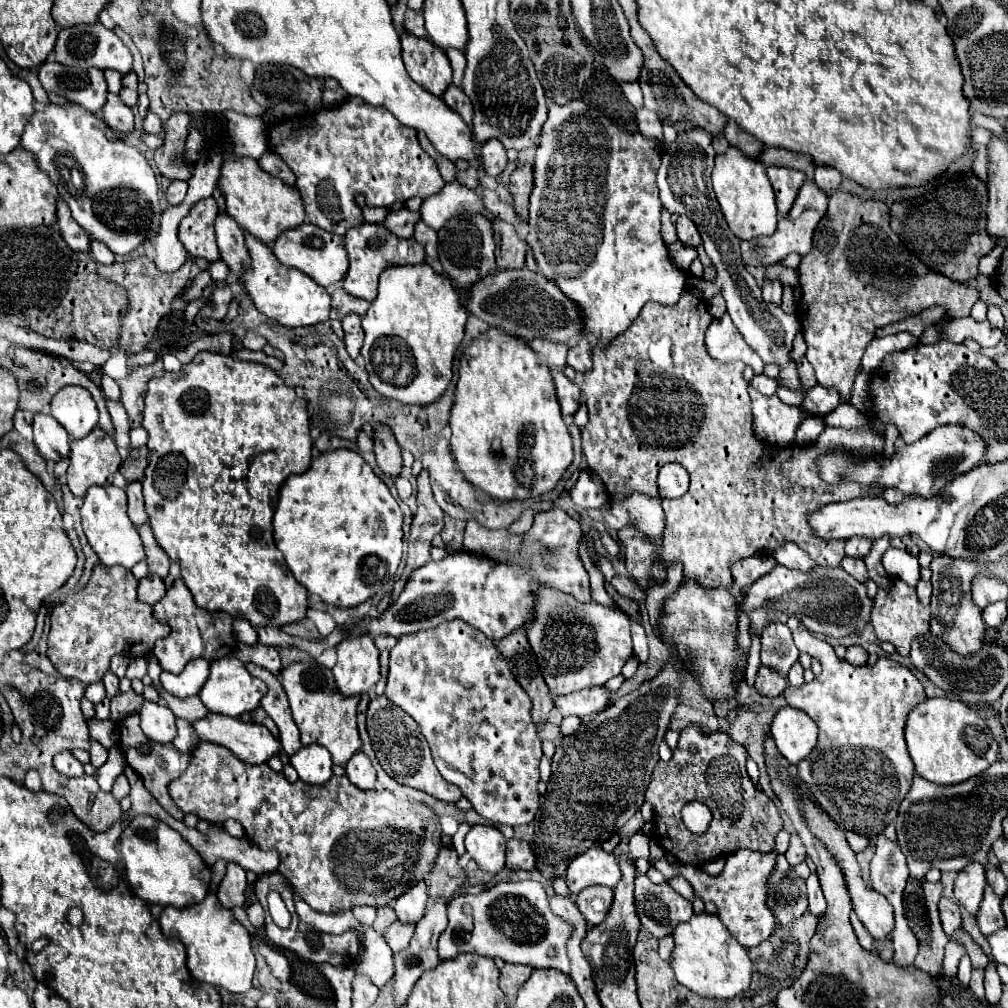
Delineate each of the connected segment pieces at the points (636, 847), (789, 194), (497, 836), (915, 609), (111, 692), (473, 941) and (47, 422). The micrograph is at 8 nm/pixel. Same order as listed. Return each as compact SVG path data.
M642 831L634 833L630 839L630 851L632 851L634 859L638 859L638 857L648 859L648 835Z
M766 167L766 173L770 177L770 183L776 193L776 205L778 205L778 215L784 217L792 209L792 203L796 201L796 195L806 181L806 175L802 171L792 171L786 167Z
M474 825L466 835L466 851L488 873L504 869L506 837L492 825Z
M896 581L894 589L890 593L878 589L878 595L874 597L876 607L872 609L872 625L876 631L876 637L880 641L890 641L896 645L898 655L908 657L910 645L918 635L924 635L930 627L930 609L922 607L916 597L916 589L910 587L904 581Z
M108 671L108 673L104 675L102 683L104 683L104 687L106 687L106 697L112 699L112 697L118 693L118 677L116 677L112 671Z
M534 879L526 881L504 881L476 895L458 895L448 903L448 927L438 939L440 959L454 959L460 953L478 953L492 959L500 957L504 963L528 965L532 969L558 969L564 975L570 975L570 959L566 953L566 943L572 937L574 927L552 913L548 905L546 891L542 883Z
M34 415L34 443L40 457L52 463L66 459L70 453L68 433L56 423L56 419L52 419L52 415Z

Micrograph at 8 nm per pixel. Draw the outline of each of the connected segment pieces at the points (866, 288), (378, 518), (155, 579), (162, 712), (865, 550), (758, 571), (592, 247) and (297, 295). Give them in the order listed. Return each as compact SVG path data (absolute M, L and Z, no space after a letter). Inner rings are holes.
M836 191L828 197L828 211L814 231L814 247L798 265L798 279L802 297L796 311L808 345L806 359L814 367L818 383L834 387L844 401L850 401L856 369L878 327L906 319L932 305L946 305L952 317L968 317L972 305L978 301L976 289L936 275L904 247L900 237L890 229L890 209L882 201L862 201L846 191Z
M336 449L316 457L308 471L290 475L280 493L274 511L274 541L282 551L286 565L308 593L336 607L356 607L382 591L402 559L402 511L388 487L376 477L360 453Z
M146 575L138 583L138 601L146 603L146 605L160 601L164 597L164 593L166 593L164 581L158 575Z
M144 701L144 707L140 709L140 727L144 735L156 743L170 745L176 737L176 717L160 703Z
M852 537L852 539L848 539L848 541L846 541L846 547L844 547L844 549L846 549L846 555L864 559L864 557L870 553L872 545L874 545L874 539L866 539L866 537Z
M758 553L752 555L740 563L736 563L732 567L732 575L734 575L734 585L744 589L748 587L752 581L760 579L762 575L766 575L768 571L772 571L776 567L776 559L772 553Z
M550 111L550 119L546 121L546 125L542 127L542 139L538 143L536 149L536 159L534 159L534 189L530 193L530 233L528 233L528 245L532 247L532 253L536 257L536 263L542 271L542 275L546 275L548 279L552 279L562 291L564 295L568 295L572 301L580 303L580 307L584 307L584 315L586 315L586 323L584 329L586 333L594 333L600 345L608 345L608 341L612 337L616 337L618 333L626 331L628 325L632 325L632 321L638 317L642 305L646 301L656 301L662 305L672 305L678 301L680 293L686 289L686 273L682 273L668 257L668 249L660 237L660 211L662 211L662 203L658 199L658 187L656 187L656 171L660 165L660 157L662 157L662 145L658 139L648 139L644 137L640 131L636 133L628 133L624 127L616 125L612 119L608 119L606 115L600 115L600 121L590 123L588 119L566 119L558 129L558 145L554 143L554 129L552 129L552 111Z
M246 233L246 245L252 257L252 269L242 277L244 287L250 293L254 305L268 315L268 319L286 325L286 327L308 327L322 321L328 321L330 317L330 295L324 287L320 287L316 281L308 279L302 271L288 269L280 263L276 263L276 257L272 255L272 249L266 247L260 239Z

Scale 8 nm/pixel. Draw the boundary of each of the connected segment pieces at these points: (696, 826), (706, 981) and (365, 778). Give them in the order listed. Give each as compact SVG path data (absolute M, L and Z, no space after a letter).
M692 801L692 803L688 803L688 805L682 809L682 821L684 821L684 825L686 825L692 833L696 833L696 835L700 835L700 833L704 833L704 831L708 829L710 819L712 819L710 809L708 809L704 803Z
M694 915L688 923L680 923L672 935L676 949L672 953L670 965L676 973L676 979L684 987L706 999L732 999L748 989L752 979L752 961L748 951L736 943L730 931L720 923L718 915Z
M362 751L354 753L352 759L348 761L346 775L360 789L372 789L374 781L376 781L376 771L374 771L370 759Z

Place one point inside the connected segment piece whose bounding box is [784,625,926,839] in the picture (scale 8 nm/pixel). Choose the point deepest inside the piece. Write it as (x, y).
(860, 772)

